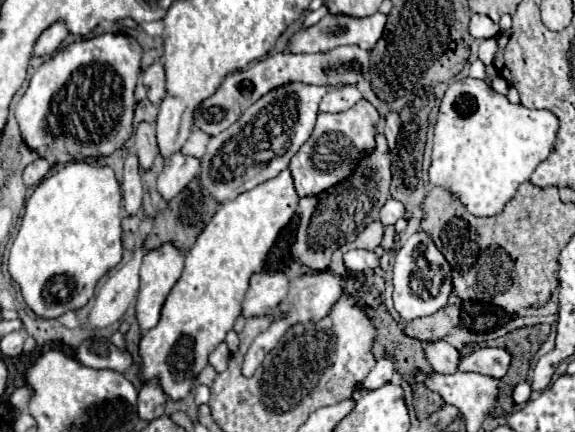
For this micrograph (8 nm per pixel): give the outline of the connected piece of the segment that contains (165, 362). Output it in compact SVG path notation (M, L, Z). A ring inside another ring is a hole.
M288 169L218 207L194 247L186 253L182 277L172 287L158 325L142 335L140 357L144 363L140 375L144 379L158 377L164 393L172 399L188 395L198 373L208 365L208 355L232 329L250 277L262 271L270 247L294 217L296 207L298 195Z

